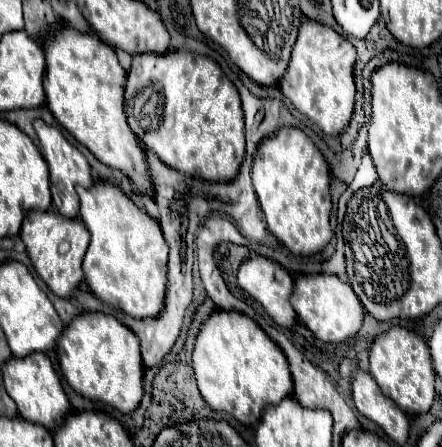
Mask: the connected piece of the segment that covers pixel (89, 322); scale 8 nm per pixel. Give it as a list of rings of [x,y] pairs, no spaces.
[[[82,313],[62,331],[58,343],[58,363],[68,385],[82,397],[102,401],[120,413],[132,413],[144,395],[140,343],[128,327],[106,313]]]

